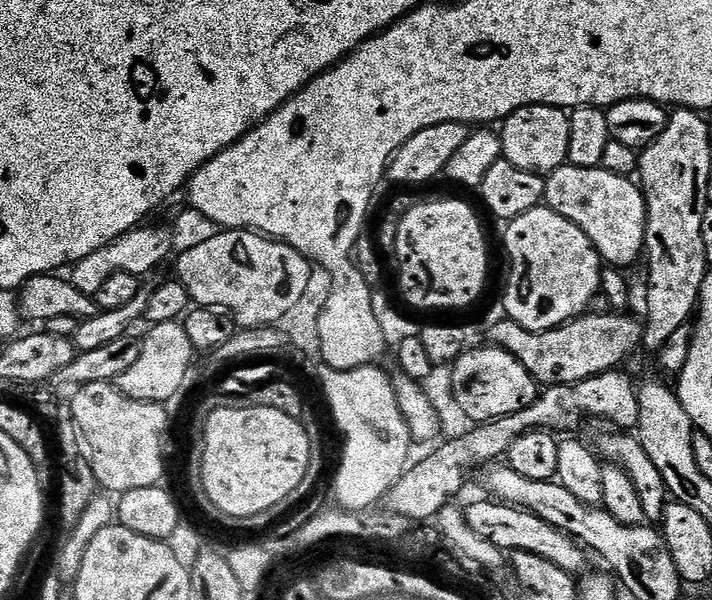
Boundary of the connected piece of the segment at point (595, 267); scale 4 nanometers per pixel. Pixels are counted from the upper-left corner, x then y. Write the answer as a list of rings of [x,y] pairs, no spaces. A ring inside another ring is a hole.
[[[541,206],[507,221],[504,232],[504,248],[512,255],[512,273],[504,288],[504,308],[507,319],[518,322],[531,332],[545,332],[560,324],[575,320],[587,309],[588,303],[600,291],[602,261],[590,238],[574,222],[562,218],[553,208]]]

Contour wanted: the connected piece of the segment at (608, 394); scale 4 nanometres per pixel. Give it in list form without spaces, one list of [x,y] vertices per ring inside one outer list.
[[[624,370],[603,372],[594,378],[586,378],[577,384],[554,384],[545,387],[537,395],[536,400],[526,410],[518,410],[518,414],[506,414],[506,418],[490,420],[487,424],[475,425],[473,432],[464,432],[453,440],[448,440],[437,452],[429,454],[425,460],[411,465],[402,478],[386,497],[387,511],[395,516],[404,516],[411,522],[439,517],[444,507],[451,505],[452,500],[464,488],[468,480],[468,472],[478,467],[496,462],[507,457],[510,446],[514,446],[514,438],[522,438],[535,428],[547,428],[557,434],[572,434],[576,427],[587,416],[596,420],[605,420],[608,426],[616,430],[632,430],[640,422],[640,398],[637,385],[632,385],[630,377]]]

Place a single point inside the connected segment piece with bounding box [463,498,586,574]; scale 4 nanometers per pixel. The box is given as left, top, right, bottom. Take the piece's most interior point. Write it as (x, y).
(511, 528)

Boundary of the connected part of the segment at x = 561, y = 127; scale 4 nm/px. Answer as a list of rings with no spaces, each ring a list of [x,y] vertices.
[[[531,104],[510,114],[499,129],[500,151],[518,170],[547,174],[568,163],[570,150],[570,115],[563,108],[549,104]]]

